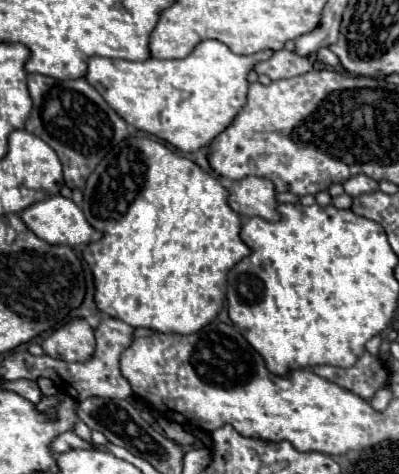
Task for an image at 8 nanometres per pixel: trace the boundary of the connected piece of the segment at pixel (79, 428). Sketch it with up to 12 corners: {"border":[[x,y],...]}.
{"border":[[82,420],[76,422],[74,434],[86,440],[90,446],[106,450],[106,446],[94,444],[90,428]]}

